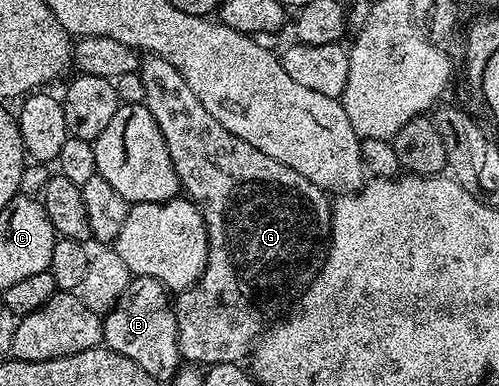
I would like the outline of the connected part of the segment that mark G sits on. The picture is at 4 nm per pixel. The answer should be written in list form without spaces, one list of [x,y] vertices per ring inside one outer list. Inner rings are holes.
[[[155,56],[145,57],[140,64],[139,78],[140,86],[144,89],[143,105],[148,107],[150,116],[154,116],[154,120],[166,140],[166,148],[170,148],[170,160],[178,172],[181,187],[185,191],[189,190],[187,193],[190,195],[191,201],[195,202],[197,208],[200,209],[200,214],[208,226],[208,260],[206,268],[196,285],[188,290],[179,291],[174,298],[177,332],[176,346],[180,349],[180,357],[188,364],[204,362],[203,365],[205,367],[217,366],[223,362],[243,363],[251,355],[252,348],[256,345],[256,339],[266,329],[266,321],[264,322],[264,294],[272,294],[275,290],[288,290],[291,286],[296,285],[304,288],[316,277],[318,267],[322,262],[322,247],[327,243],[329,234],[332,233],[332,202],[325,191],[319,190],[313,182],[306,180],[306,176],[298,176],[298,172],[294,172],[294,168],[286,168],[286,164],[278,164],[278,160],[273,160],[271,156],[266,156],[266,152],[258,152],[258,148],[254,148],[251,144],[246,144],[246,140],[238,140],[238,136],[226,132],[226,128],[222,128],[222,124],[218,124],[218,120],[214,120],[214,116],[210,116],[210,112],[206,112],[206,108],[202,108],[202,100],[198,100],[198,96],[194,96],[194,92],[190,89],[190,84],[186,84],[186,80],[182,80],[182,76],[178,72],[178,68],[174,68],[174,64]]]

